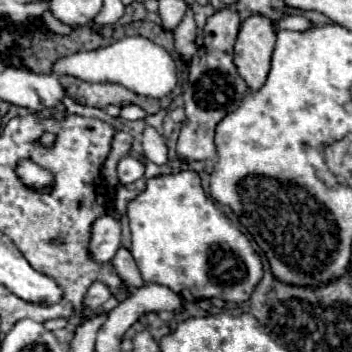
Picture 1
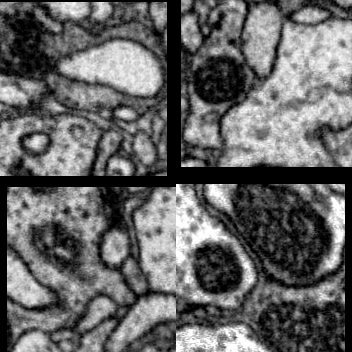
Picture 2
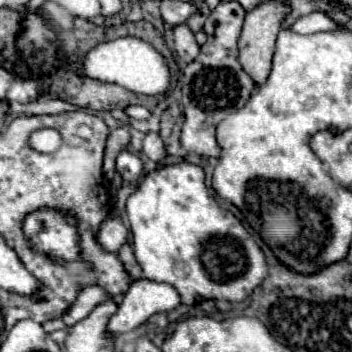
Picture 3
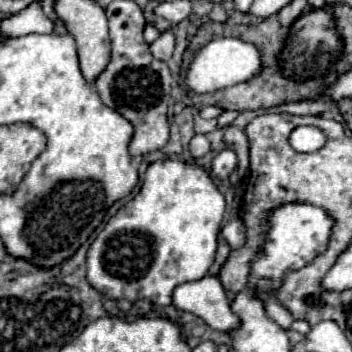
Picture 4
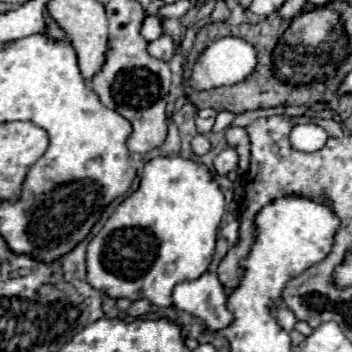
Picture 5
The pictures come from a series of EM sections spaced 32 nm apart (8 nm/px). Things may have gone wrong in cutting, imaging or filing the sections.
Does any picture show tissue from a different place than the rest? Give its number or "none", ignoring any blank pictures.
none

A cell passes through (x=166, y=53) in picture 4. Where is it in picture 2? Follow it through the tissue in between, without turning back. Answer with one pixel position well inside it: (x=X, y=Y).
(x=188, y=28)

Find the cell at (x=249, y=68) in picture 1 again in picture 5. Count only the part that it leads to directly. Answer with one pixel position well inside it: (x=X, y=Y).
(x=81, y=17)

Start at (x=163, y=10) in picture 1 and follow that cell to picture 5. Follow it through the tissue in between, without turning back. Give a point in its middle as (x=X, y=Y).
(x=176, y=11)

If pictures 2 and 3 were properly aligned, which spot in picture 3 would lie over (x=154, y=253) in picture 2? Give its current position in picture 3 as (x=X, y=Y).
(x=148, y=242)

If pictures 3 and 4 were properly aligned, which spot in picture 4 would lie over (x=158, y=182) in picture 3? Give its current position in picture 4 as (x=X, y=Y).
(x=193, y=182)

